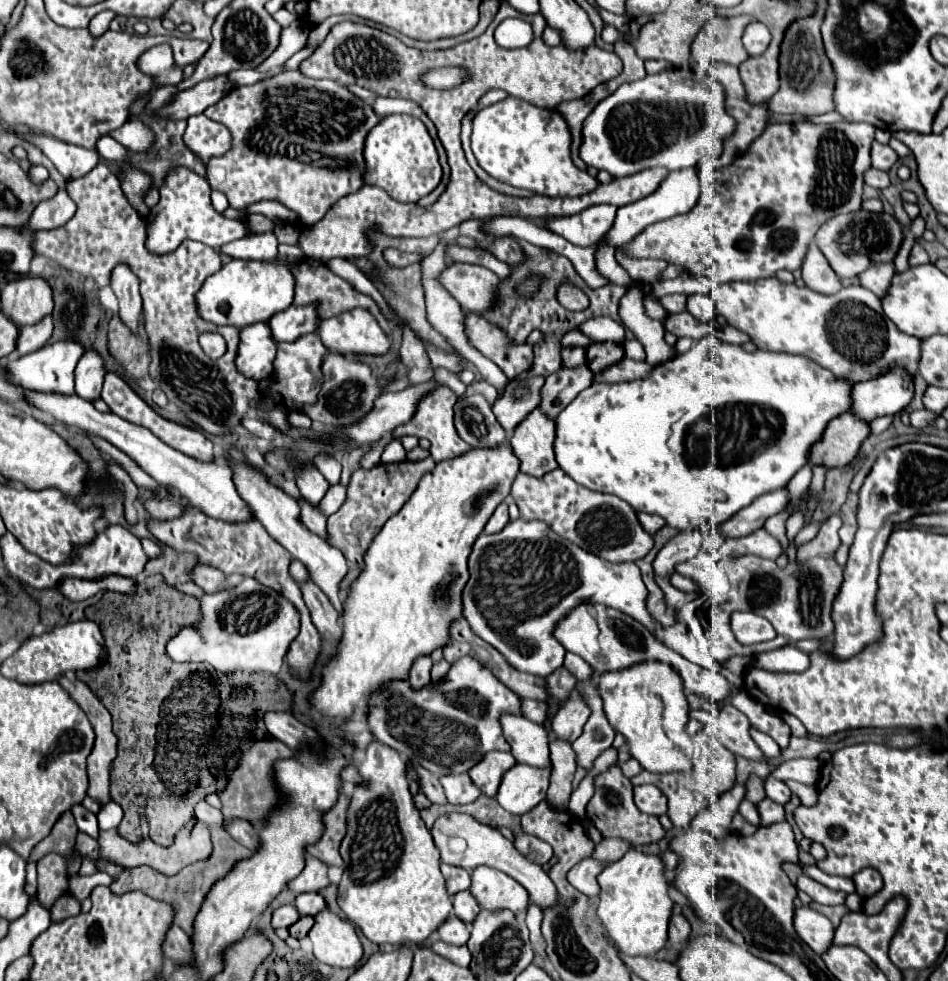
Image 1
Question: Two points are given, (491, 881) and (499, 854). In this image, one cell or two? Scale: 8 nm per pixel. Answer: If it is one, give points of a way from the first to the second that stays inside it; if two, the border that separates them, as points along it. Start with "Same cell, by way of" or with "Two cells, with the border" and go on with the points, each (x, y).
Two cells, with the border (471, 873), (475, 868), (482, 865), (493, 868), (495, 871), (499, 870), (503, 874), (513, 877), (515, 881), (518, 881), (527, 889), (530, 900)

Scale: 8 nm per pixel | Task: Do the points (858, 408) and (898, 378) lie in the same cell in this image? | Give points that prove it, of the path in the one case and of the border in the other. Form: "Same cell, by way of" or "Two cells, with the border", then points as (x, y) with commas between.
Same cell, by way of (869, 406)

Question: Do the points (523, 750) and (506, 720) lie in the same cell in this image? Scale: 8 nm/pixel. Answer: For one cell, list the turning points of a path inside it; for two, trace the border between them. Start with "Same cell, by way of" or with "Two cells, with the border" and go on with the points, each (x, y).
Same cell, by way of (518, 735)

